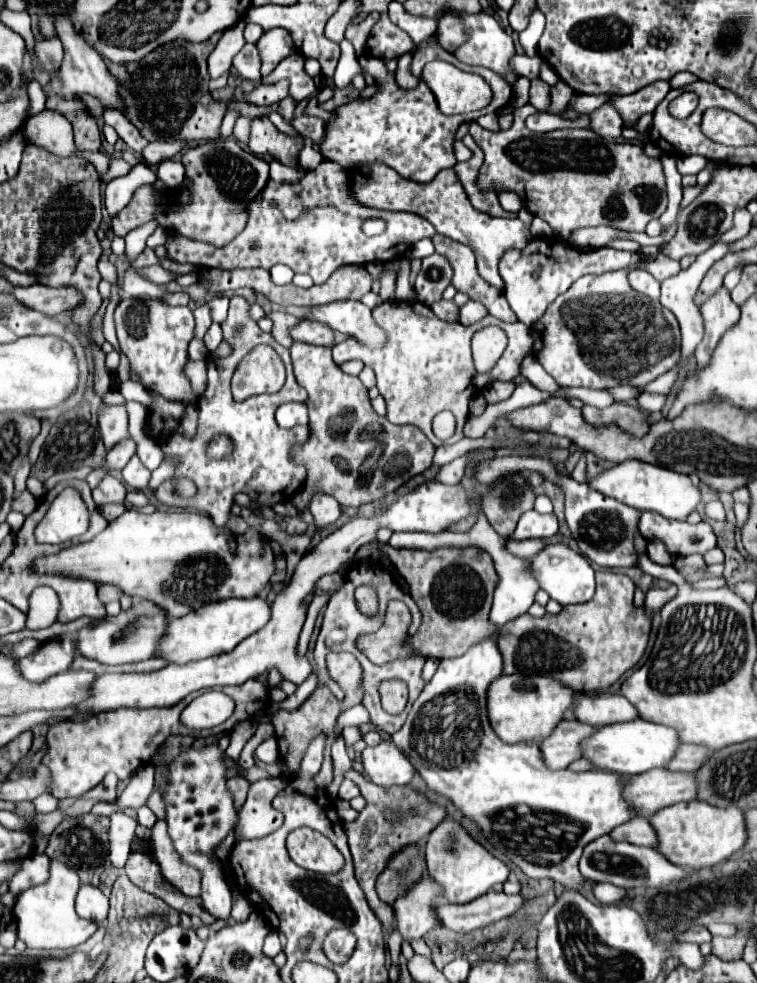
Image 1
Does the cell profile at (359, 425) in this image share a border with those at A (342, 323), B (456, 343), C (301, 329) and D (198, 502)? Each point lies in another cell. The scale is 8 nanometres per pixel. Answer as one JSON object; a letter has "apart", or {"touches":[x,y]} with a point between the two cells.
{"A":"apart","B":{"touches":[415,427]},"C":{"touches":[311,344]},"D":{"touches":[299,462]}}

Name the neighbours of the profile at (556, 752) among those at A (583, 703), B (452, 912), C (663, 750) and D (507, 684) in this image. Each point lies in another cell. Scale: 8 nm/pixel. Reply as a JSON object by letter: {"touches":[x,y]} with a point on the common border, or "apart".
{"A":{"touches":[587,723]},"B":"apart","C":{"touches":[586,739]},"D":{"touches":[552,731]}}

